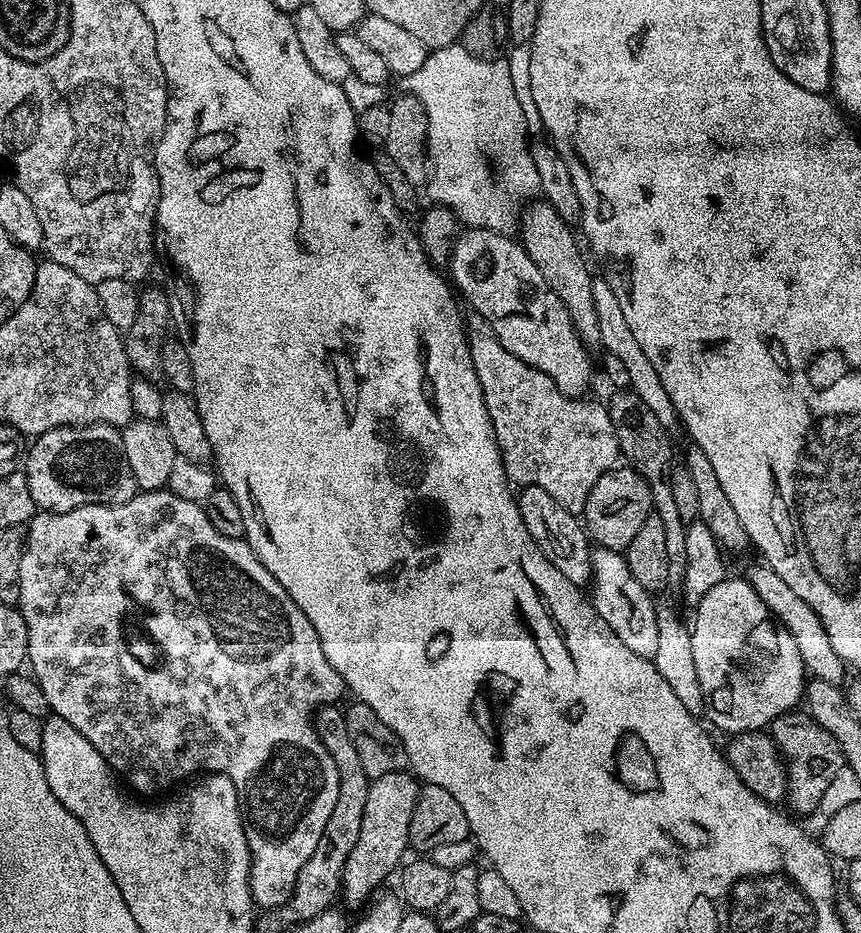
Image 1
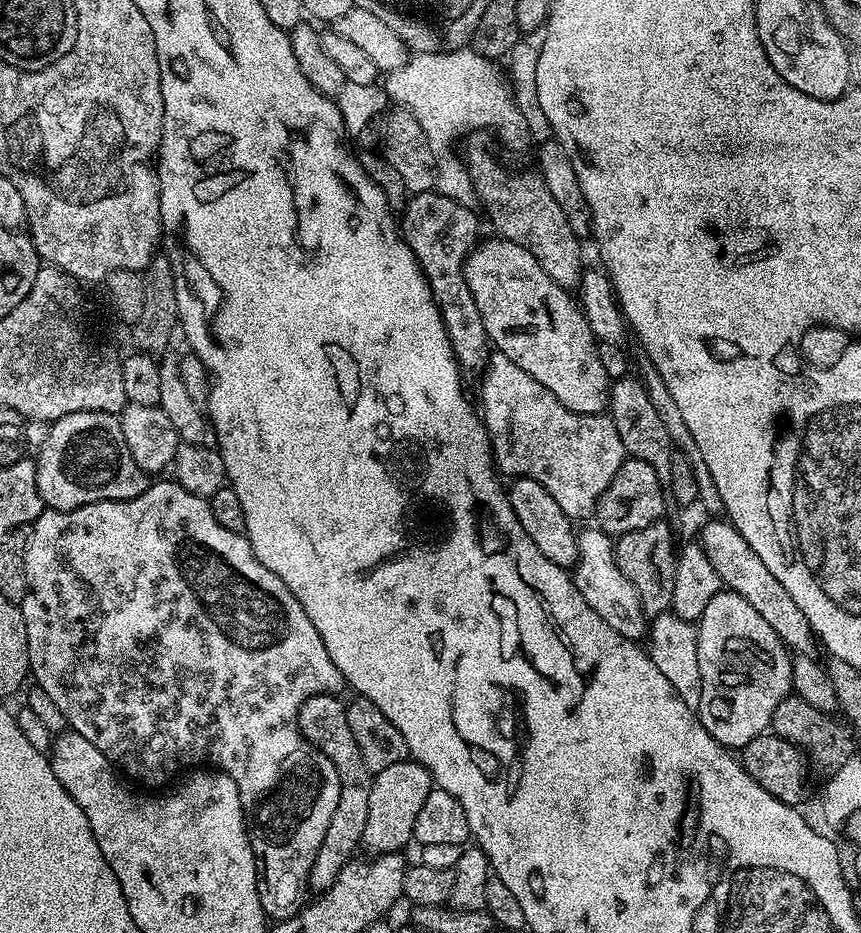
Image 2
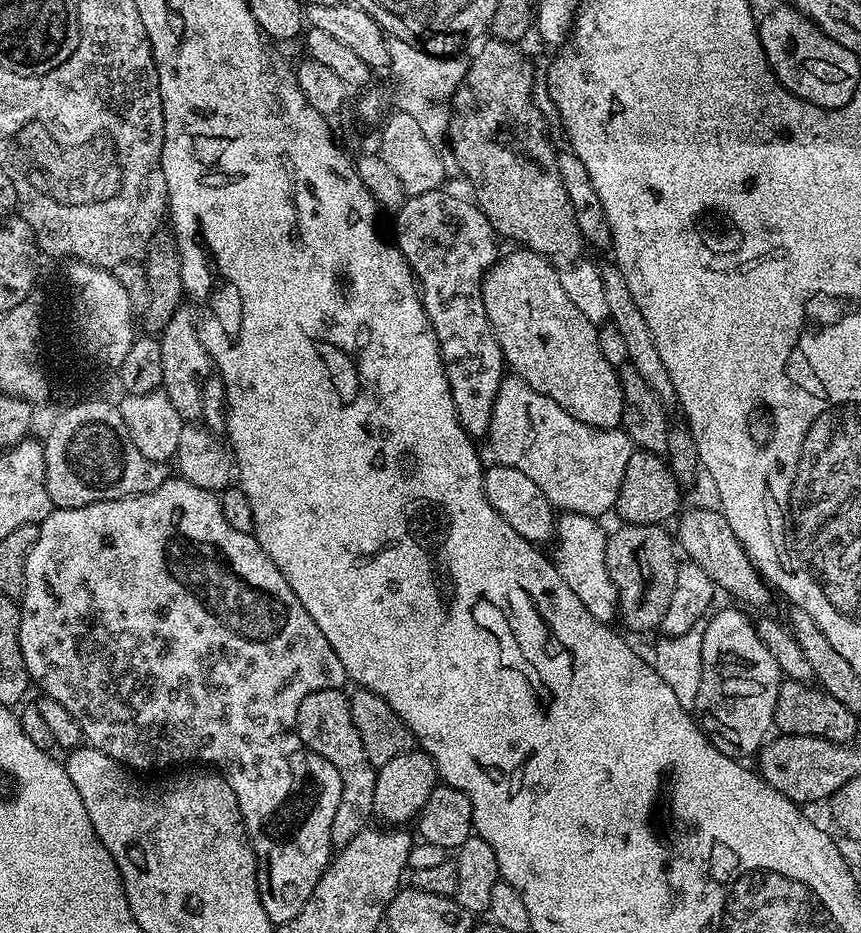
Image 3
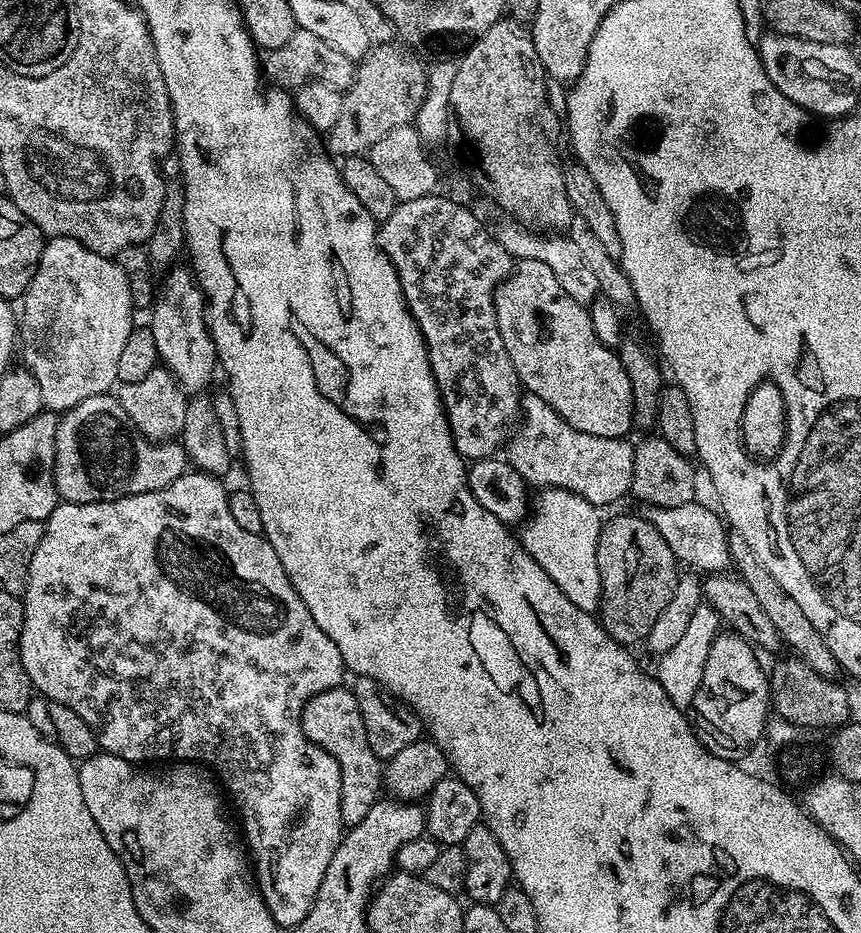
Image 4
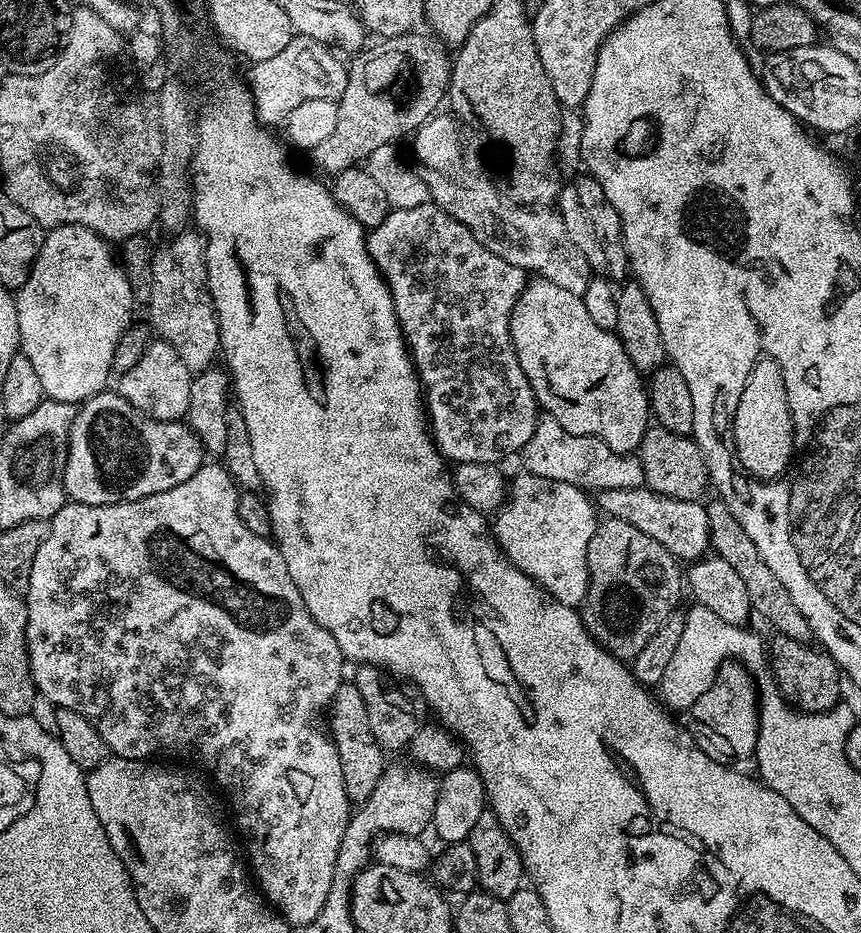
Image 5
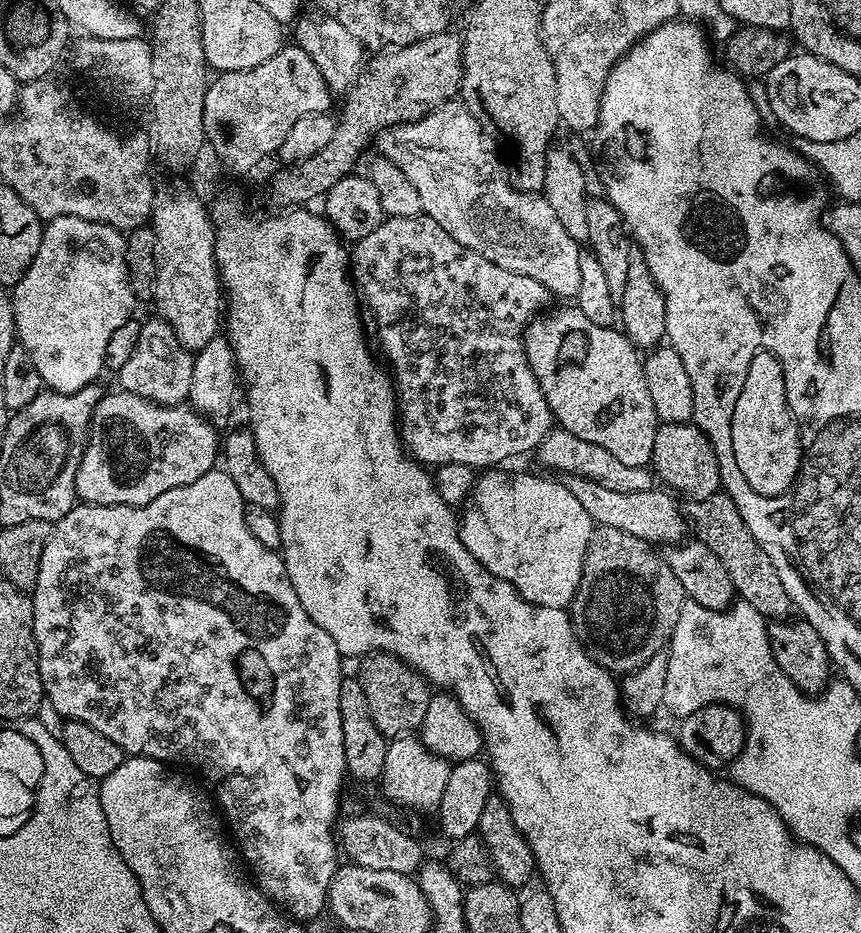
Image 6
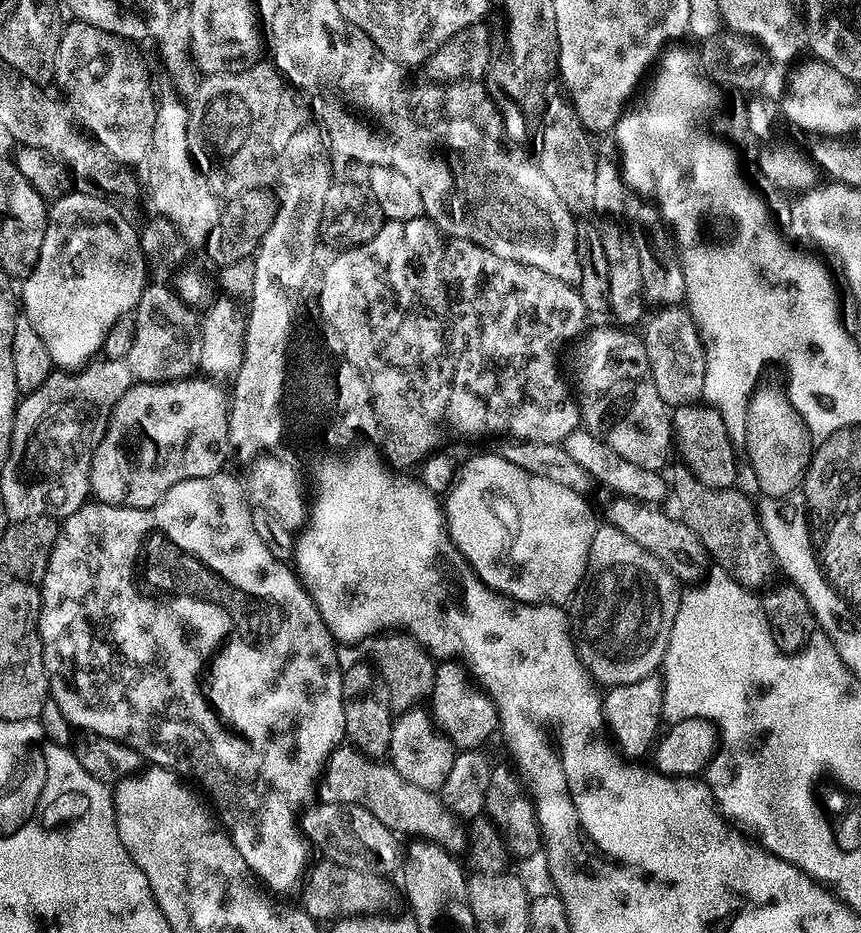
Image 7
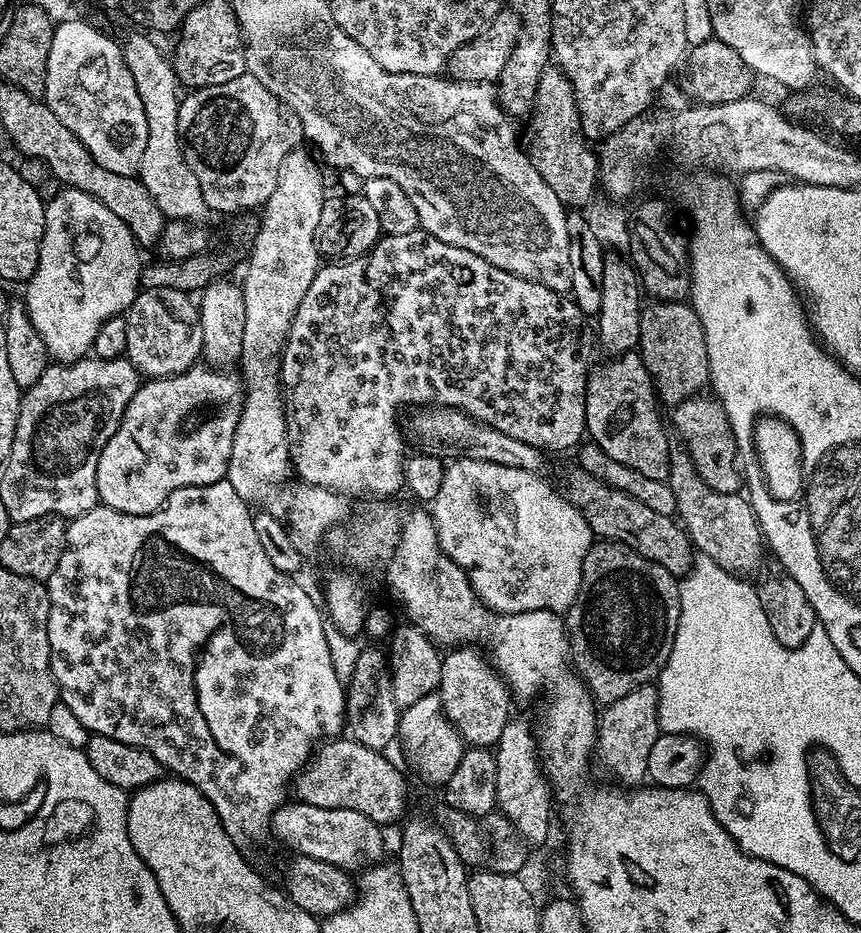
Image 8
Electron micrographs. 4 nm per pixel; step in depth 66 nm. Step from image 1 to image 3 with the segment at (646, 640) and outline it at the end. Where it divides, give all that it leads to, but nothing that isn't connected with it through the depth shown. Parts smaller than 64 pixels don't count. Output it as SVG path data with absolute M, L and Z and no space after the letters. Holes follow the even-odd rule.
M564 512L556 521L554 545L556 556L554 563L558 574L562 574L562 582L578 594L578 602L594 614L602 623L611 625L612 619L618 616L618 601L616 587L610 578L610 570L606 570L606 546L609 533L604 532L601 521L594 516L578 514L577 512Z

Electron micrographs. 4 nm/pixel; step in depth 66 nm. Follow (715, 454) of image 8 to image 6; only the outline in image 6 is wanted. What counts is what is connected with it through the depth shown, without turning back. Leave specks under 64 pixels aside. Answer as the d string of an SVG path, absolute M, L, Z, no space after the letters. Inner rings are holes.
M692 422L687 424L661 423L657 427L650 468L658 477L661 485L667 486L676 494L685 492L686 495L692 496L688 498L693 501L705 500L717 495L722 488L718 458L708 442L708 436Z

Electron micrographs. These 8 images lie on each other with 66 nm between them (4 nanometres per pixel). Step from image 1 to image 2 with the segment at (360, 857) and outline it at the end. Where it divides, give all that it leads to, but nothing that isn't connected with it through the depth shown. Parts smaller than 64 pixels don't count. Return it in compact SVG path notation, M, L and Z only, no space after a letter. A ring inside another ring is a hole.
M414 759L394 762L386 770L375 773L370 786L370 806L366 817L366 830L362 841L369 853L400 852L403 844L412 844L414 840L414 818L422 811L426 803L426 794L433 790L432 776L428 768Z

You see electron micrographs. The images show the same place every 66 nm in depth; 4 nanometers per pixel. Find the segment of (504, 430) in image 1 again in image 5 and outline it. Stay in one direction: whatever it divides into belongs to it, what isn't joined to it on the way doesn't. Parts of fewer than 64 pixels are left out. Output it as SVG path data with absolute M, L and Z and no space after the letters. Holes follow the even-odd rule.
M550 418L537 419L536 429L530 442L526 442L522 459L523 471L538 478L550 478L554 482L570 482L592 494L602 490L638 488L644 484L644 471L635 455L619 456L610 450L610 446L606 446L606 442L593 436L566 434L566 430Z

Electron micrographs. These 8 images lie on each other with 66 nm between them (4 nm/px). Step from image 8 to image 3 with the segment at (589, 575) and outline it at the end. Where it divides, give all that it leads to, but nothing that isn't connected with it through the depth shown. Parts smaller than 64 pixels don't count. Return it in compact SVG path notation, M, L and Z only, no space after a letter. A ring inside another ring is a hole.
M625 524L609 535L606 546L606 570L610 570L610 578L616 587L618 612L624 616L624 624L632 632L648 632L659 629L660 621L666 614L666 606L670 606L670 598L674 595L674 578L678 567L677 549L674 547L674 536L667 532L664 524Z

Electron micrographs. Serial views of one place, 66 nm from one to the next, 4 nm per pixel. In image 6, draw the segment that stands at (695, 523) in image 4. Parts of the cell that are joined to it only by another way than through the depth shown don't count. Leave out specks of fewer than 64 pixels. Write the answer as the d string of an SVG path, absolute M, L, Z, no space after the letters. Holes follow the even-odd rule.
M564 476L562 482L570 490L570 494L578 498L582 510L590 514L593 525L605 524L618 530L626 530L626 534L634 534L634 538L647 540L653 546L671 546L683 541L684 531L689 531L690 524L686 519L685 509L679 508L672 501L674 496L671 491L653 486L650 490L640 490L638 494L622 494L622 490L609 490L607 486L598 486L598 482L581 476Z

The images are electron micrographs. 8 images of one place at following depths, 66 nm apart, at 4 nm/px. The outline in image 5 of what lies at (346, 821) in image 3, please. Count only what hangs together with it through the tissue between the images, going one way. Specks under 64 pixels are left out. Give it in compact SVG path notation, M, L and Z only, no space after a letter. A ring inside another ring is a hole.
M341 683L326 709L326 716L326 731L338 750L338 762L342 762L342 782L346 786L348 799L353 805L362 805L366 798L370 798L370 794L374 794L378 778L382 778L386 767L386 753L378 746L374 734L370 734L366 702L362 702L362 694L358 694L355 683Z

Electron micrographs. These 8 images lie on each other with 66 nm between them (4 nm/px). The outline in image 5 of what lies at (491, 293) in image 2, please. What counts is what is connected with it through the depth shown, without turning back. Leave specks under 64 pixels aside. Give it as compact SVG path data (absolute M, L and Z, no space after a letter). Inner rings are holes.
M529 279L510 314L510 338L518 354L518 366L522 366L522 374L526 374L534 390L537 405L543 411L545 408L548 411L545 413L558 422L566 434L598 438L619 456L627 456L639 449L650 426L645 377L636 369L634 362L630 362L630 354L626 354L620 337L615 332L602 330L602 326L591 320L583 296L562 290L562 286L552 280Z

